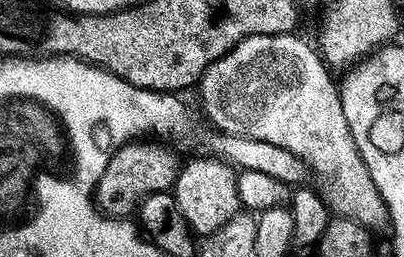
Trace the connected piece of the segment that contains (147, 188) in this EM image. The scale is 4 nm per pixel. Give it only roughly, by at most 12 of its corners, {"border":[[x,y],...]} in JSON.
{"border":[[162,140],[119,146],[94,185],[99,210],[126,218],[169,191],[180,161]]}

